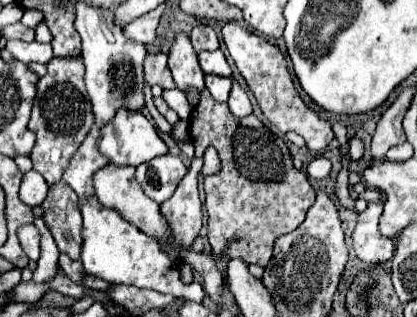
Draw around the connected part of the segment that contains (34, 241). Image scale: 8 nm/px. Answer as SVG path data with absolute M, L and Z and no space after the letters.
M29 223L29 225L23 225L17 229L17 237L19 237L19 243L23 247L23 251L29 255L29 259L37 261L40 256L40 233Z

